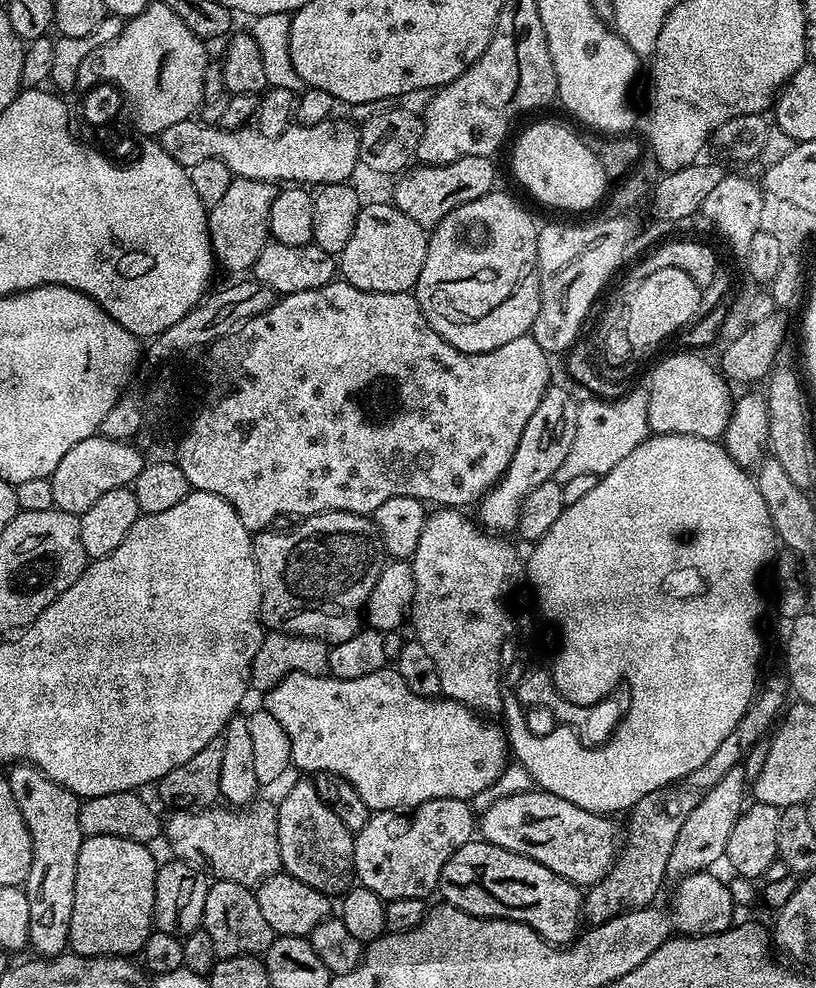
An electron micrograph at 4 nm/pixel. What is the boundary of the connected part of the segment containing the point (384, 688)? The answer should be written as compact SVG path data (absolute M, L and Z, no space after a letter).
M381 670L374 674L366 674L366 678L346 678L345 680L331 674L315 676L295 672L282 678L282 682L278 682L278 686L274 686L271 692L267 693L266 700L268 700L267 712L274 714L274 718L278 718L282 730L286 730L286 734L290 738L291 767L293 769L301 768L304 771L301 773L304 774L329 772L346 778L346 782L350 782L350 786L354 786L354 790L358 790L358 798L362 798L362 802L366 802L368 811L372 814L417 808L422 802L430 802L438 798L471 801L479 792L490 787L510 763L510 745L501 729L499 732L494 725L487 724L484 721L487 719L483 715L473 712L464 704L447 698L429 698L414 694L410 690L410 686L406 686L406 682L402 682L402 678L395 670Z

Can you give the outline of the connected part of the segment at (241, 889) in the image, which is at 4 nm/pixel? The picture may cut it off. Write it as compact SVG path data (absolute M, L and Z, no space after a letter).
M213 879L208 886L202 930L210 934L217 957L260 956L268 951L274 939L270 922L258 907L255 891L247 884Z

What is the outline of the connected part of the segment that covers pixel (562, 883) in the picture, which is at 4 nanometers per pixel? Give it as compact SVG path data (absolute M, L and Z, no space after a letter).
M482 838L469 840L454 853L450 862L446 862L446 866L442 866L438 892L439 895L444 895L443 903L453 904L466 914L482 916L490 920L522 922L526 926L530 926L539 936L557 946L571 944L582 928L582 892L577 885L554 874L554 870L546 870L546 866L542 866L522 854L502 850L502 846L488 844Z

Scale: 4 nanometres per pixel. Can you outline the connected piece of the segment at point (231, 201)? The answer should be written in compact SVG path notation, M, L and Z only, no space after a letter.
M232 179L226 195L208 214L208 236L212 239L212 254L219 267L221 264L228 272L240 272L236 274L244 274L252 269L258 254L262 254L270 242L270 206L276 193L273 185L261 180Z

